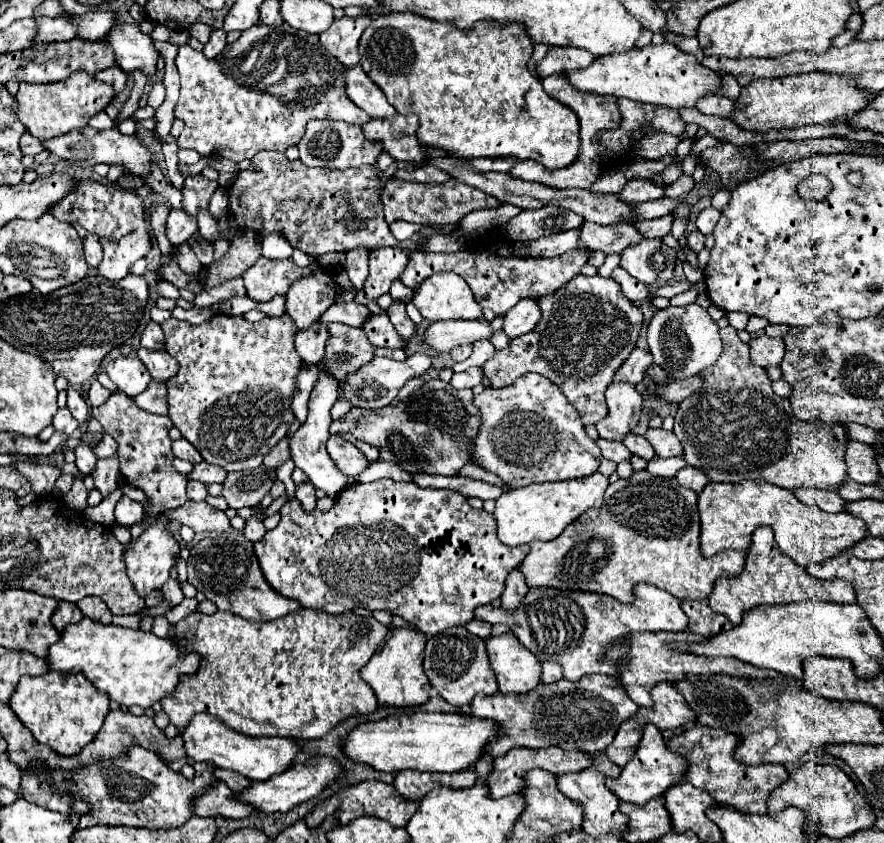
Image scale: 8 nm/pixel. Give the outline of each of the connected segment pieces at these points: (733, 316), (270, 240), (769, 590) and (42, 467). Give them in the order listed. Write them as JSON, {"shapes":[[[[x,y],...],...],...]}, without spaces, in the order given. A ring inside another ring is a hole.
{"shapes":[[[[728,312],[726,316],[729,324],[737,331],[745,330],[750,317],[748,314],[741,312]]],[[[268,234],[262,240],[262,254],[266,258],[274,258],[274,260],[282,260],[282,258],[290,258],[292,256],[292,246],[288,244],[286,238],[282,238],[280,234]]],[[[760,526],[760,528],[756,528],[752,532],[752,544],[750,544],[750,548],[746,552],[744,570],[740,572],[740,576],[718,578],[716,584],[714,584],[712,594],[708,596],[708,604],[710,604],[710,608],[714,612],[720,612],[720,614],[728,616],[728,620],[732,624],[740,624],[742,622],[742,614],[746,610],[750,610],[752,606],[788,604],[788,602],[800,602],[800,600],[812,600],[812,598],[834,600],[838,604],[856,602],[852,584],[840,580],[840,590],[836,590],[834,584],[814,578],[806,568],[802,568],[800,564],[796,564],[792,558],[788,558],[786,554],[782,554],[776,548],[776,540],[774,540],[772,528]],[[838,592],[840,592],[840,596],[834,596]]],[[[18,462],[16,468],[20,472],[24,472],[24,476],[30,480],[32,490],[38,496],[50,494],[54,488],[54,482],[58,480],[58,476],[62,474],[60,468],[50,466],[50,464],[30,464],[30,462]]]]}

